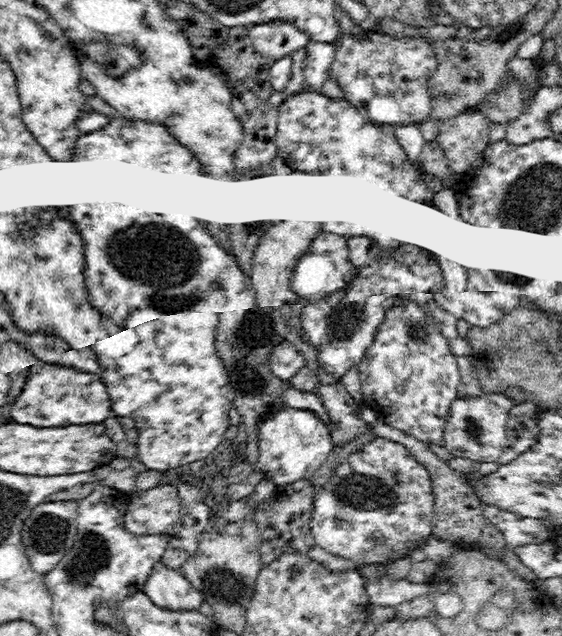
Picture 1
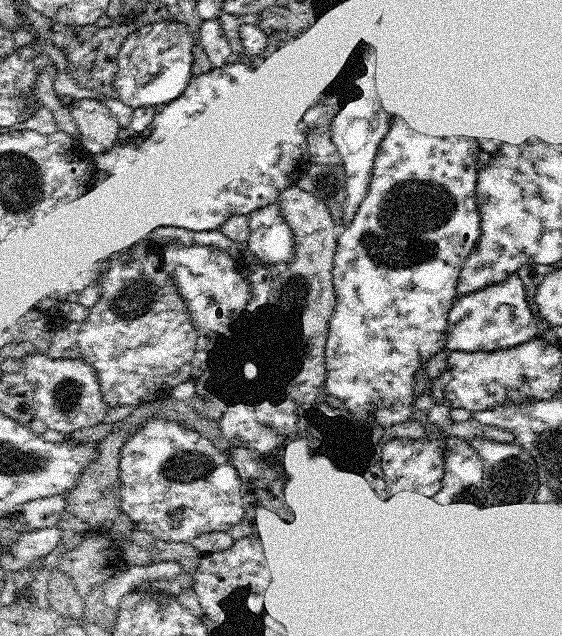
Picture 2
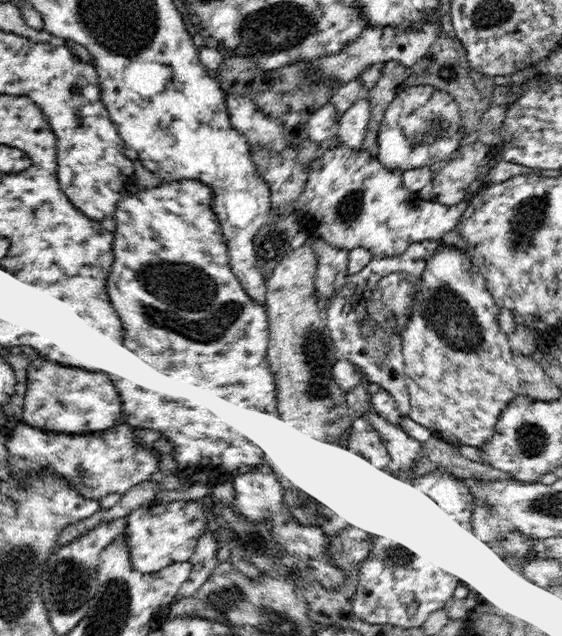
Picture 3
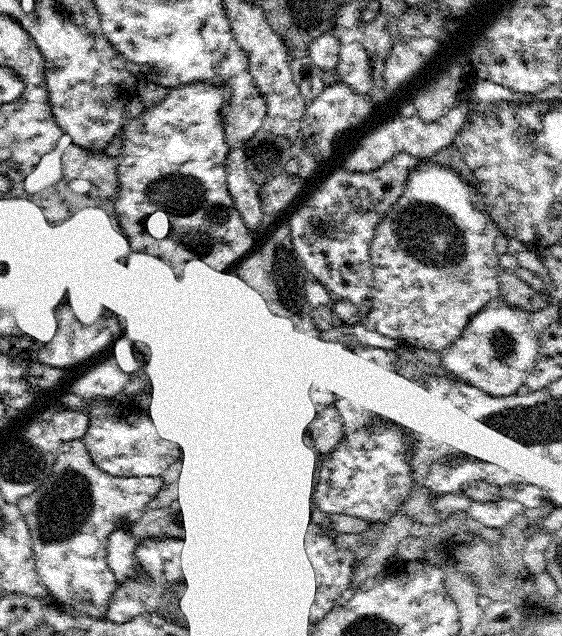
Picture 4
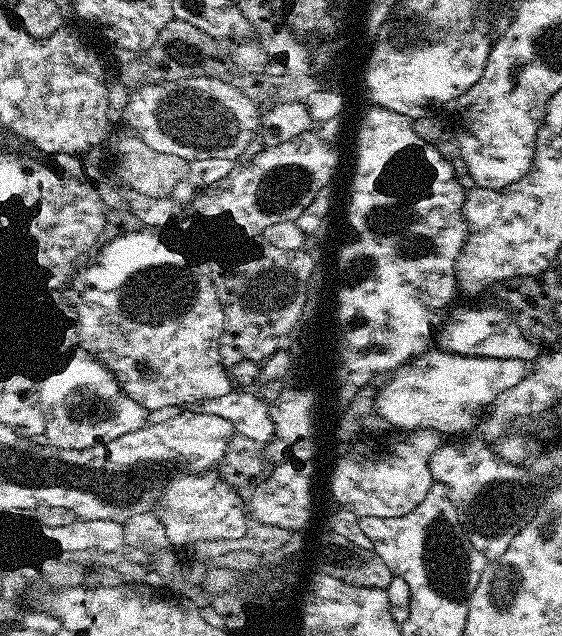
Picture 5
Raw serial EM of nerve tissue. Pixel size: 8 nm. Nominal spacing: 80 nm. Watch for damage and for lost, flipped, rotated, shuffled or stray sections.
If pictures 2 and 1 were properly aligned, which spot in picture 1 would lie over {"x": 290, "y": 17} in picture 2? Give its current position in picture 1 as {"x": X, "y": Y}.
{"x": 248, "y": 54}

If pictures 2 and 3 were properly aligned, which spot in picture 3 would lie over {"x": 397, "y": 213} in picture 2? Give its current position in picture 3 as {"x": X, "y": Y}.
{"x": 198, "y": 290}

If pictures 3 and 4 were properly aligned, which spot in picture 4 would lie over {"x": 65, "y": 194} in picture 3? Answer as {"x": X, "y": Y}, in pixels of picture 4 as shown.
{"x": 61, "y": 123}

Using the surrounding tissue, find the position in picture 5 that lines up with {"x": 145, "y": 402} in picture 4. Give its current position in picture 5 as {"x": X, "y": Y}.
{"x": 362, "y": 439}

